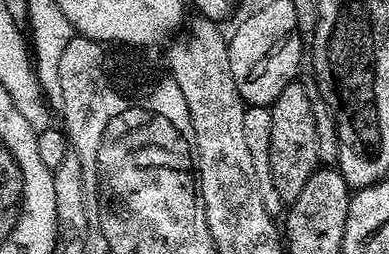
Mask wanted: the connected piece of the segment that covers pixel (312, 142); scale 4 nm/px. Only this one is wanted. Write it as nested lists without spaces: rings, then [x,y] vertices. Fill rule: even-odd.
[[[298,81],[288,84],[280,96],[270,106],[272,112],[272,144],[270,145],[270,163],[272,180],[276,183],[276,192],[280,192],[283,204],[289,204],[300,196],[308,176],[319,169],[318,137],[316,136],[316,116],[312,116],[312,104]]]

